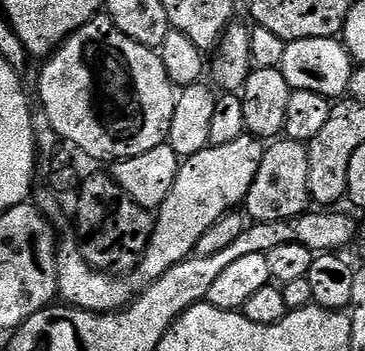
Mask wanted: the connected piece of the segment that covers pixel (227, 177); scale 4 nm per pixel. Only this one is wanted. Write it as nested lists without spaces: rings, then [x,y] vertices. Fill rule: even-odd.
[[[246,133],[242,137],[238,137],[238,141],[230,141],[230,145],[218,145],[217,147],[209,145],[200,152],[194,153],[193,156],[185,158],[180,164],[178,181],[174,181],[174,189],[170,193],[170,197],[166,197],[166,201],[158,209],[158,218],[156,219],[156,228],[152,234],[152,240],[148,243],[148,248],[144,251],[140,264],[127,277],[96,270],[84,259],[84,254],[80,252],[80,244],[75,238],[68,239],[65,243],[63,240],[59,244],[56,256],[60,270],[58,273],[59,298],[65,304],[97,313],[121,311],[122,308],[128,306],[136,298],[138,289],[151,286],[156,279],[161,279],[171,267],[193,258],[198,241],[202,241],[206,229],[210,229],[210,225],[217,223],[224,215],[235,212],[239,208],[236,206],[239,203],[241,206],[247,200],[250,185],[254,185],[254,177],[258,173],[258,165],[262,165],[265,146],[265,140],[257,139],[255,135]]]

